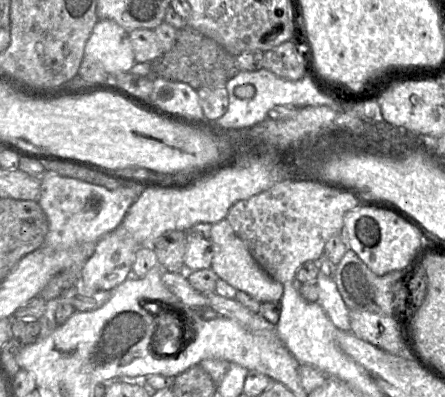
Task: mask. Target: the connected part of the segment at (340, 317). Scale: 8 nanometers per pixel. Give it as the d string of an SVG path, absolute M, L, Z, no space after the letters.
M319 268L316 278L319 288L318 303L331 322L340 330L350 331L349 310L340 295L333 275L327 275Z

